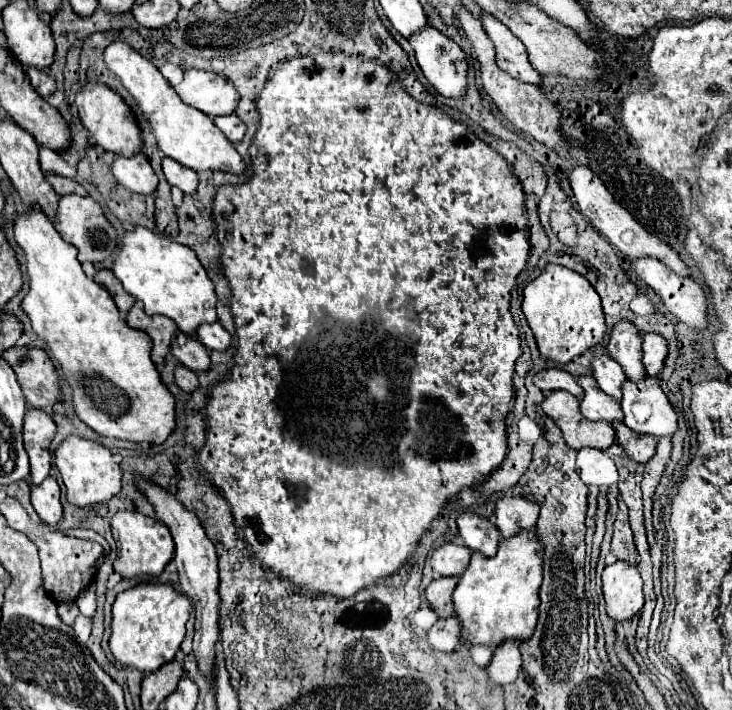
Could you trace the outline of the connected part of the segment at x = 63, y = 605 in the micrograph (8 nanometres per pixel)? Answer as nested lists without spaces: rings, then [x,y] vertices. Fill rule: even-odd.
[[[61,602],[57,605],[57,613],[61,620],[73,626],[76,618],[80,615],[80,611],[75,602]]]

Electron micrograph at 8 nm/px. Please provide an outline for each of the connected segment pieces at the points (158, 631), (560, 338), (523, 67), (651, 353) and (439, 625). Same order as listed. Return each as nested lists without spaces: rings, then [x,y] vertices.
[[[138,583],[122,591],[112,607],[112,655],[128,667],[144,673],[160,669],[172,661],[180,649],[190,617],[190,599],[178,593],[172,583]]]
[[[548,265],[532,283],[526,285],[522,311],[536,337],[540,353],[556,363],[572,361],[586,349],[598,345],[606,333],[600,295],[586,277],[562,265]]]
[[[484,13],[480,19],[484,31],[496,45],[496,63],[500,69],[508,71],[512,77],[516,77],[522,83],[532,83],[536,87],[542,85],[542,75],[536,73],[528,61],[528,53],[524,49],[524,43],[512,35],[512,31],[502,25],[496,17]]]
[[[644,333],[644,357],[642,363],[648,375],[658,375],[668,355],[668,341],[658,333]]]
[[[454,617],[438,619],[428,631],[428,641],[436,651],[454,651],[460,645],[460,623]]]

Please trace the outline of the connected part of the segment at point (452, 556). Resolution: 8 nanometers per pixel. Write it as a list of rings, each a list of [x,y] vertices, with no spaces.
[[[444,543],[432,555],[432,569],[436,575],[442,575],[442,577],[452,577],[452,575],[458,577],[468,567],[470,555],[472,551],[464,545]]]

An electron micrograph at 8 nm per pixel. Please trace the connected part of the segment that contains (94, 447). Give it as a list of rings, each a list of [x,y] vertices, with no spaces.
[[[76,435],[68,437],[56,449],[56,467],[60,469],[66,485],[66,499],[76,507],[110,501],[120,491],[120,479],[122,479],[120,465],[112,457],[112,453],[96,441],[86,441]]]

